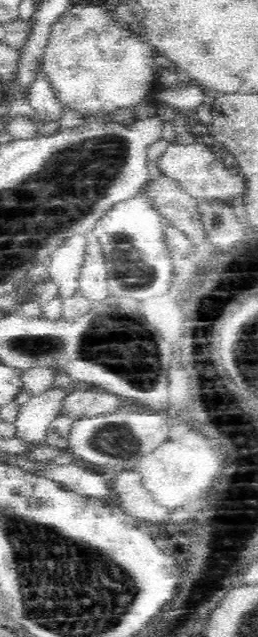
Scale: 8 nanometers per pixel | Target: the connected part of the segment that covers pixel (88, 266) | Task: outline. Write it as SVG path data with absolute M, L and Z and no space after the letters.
M87 234L87 256L85 256L78 279L78 288L91 300L105 300L107 292L107 269L103 248L97 238Z

